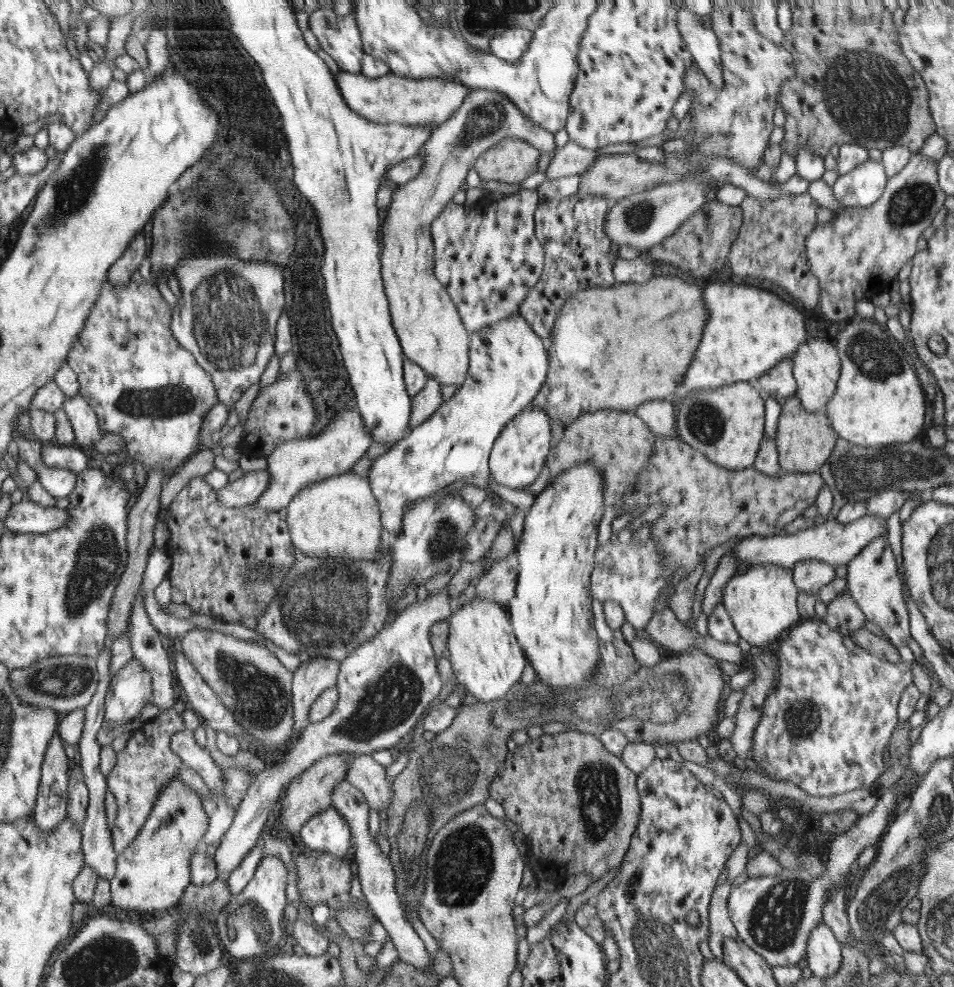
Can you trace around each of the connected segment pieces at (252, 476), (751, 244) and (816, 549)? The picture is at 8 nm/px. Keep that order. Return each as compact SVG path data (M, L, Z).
M267 470L248 472L236 482L228 482L217 494L225 508L246 506L258 501L270 482L271 475Z
M809 193L775 195L768 199L747 195L740 207L744 219L727 259L729 272L742 278L770 280L779 293L798 302L801 308L802 304L804 308L816 308L820 302L820 284L810 271L806 237L816 225L830 221L833 212L816 203Z
M867 513L850 524L841 524L837 520L832 520L826 521L820 526L798 530L796 534L747 537L736 544L730 552L736 556L737 564L742 564L746 560L751 566L774 564L792 568L796 562L806 559L820 559L834 566L848 564L872 540L881 535L887 535L887 531L886 517L873 516Z

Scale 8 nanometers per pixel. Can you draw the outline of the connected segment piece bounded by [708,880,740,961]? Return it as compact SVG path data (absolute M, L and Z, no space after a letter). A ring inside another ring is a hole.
M726 880L725 883L716 886L716 890L710 897L710 913L708 913L708 922L710 922L709 946L718 961L723 961L723 941L726 937L739 940L738 932L730 920L728 912L728 897L732 890L732 880Z

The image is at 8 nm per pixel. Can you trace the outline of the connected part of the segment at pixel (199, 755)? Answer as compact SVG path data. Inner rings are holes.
M184 728L175 732L169 746L172 752L182 759L183 764L194 769L202 777L208 788L222 795L222 770L216 766L209 750L202 749L196 744L192 730Z

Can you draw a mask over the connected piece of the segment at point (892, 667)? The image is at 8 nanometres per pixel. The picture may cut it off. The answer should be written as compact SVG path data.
M819 618L799 622L786 640L778 643L777 655L778 685L764 699L762 722L754 734L754 762L772 780L788 780L812 796L873 788L886 769L882 755L899 721L899 700L906 686L913 683L911 665L878 658Z

